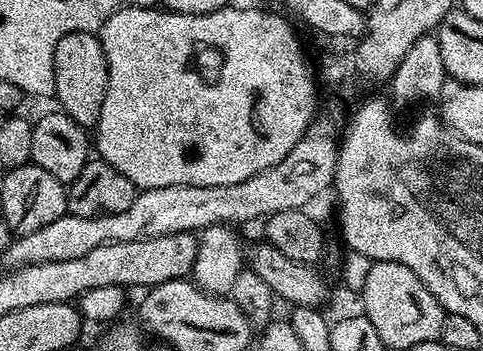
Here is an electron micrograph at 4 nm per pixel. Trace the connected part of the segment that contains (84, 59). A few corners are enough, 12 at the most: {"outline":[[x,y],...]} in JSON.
{"outline":[[96,33],[54,47],[55,100],[85,127],[100,118],[108,64]]}

